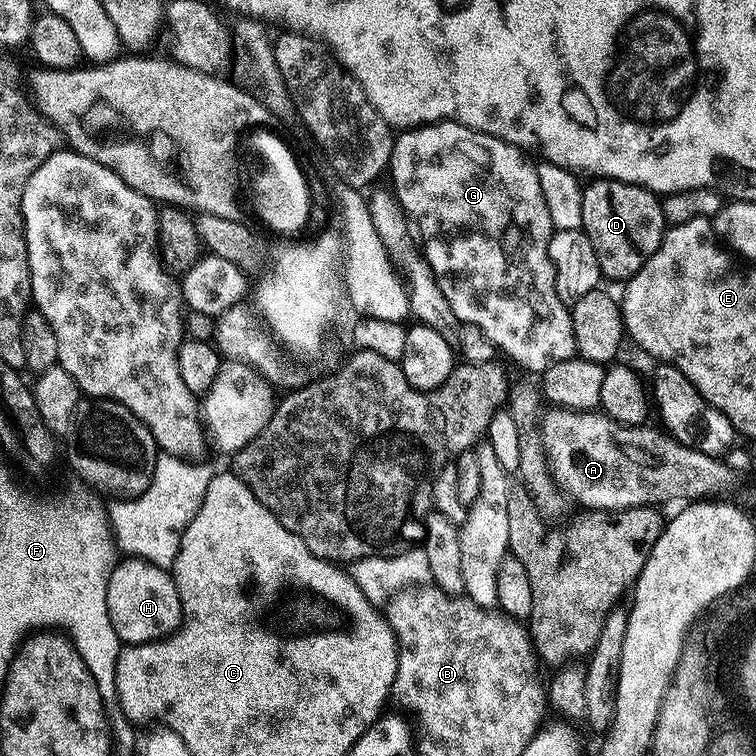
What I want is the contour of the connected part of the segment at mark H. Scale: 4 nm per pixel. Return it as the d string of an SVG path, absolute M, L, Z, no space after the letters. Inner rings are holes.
M124 558L117 563L116 571L108 579L106 606L110 626L114 626L114 634L118 634L124 646L163 640L180 627L182 619L182 606L171 571L139 558Z

